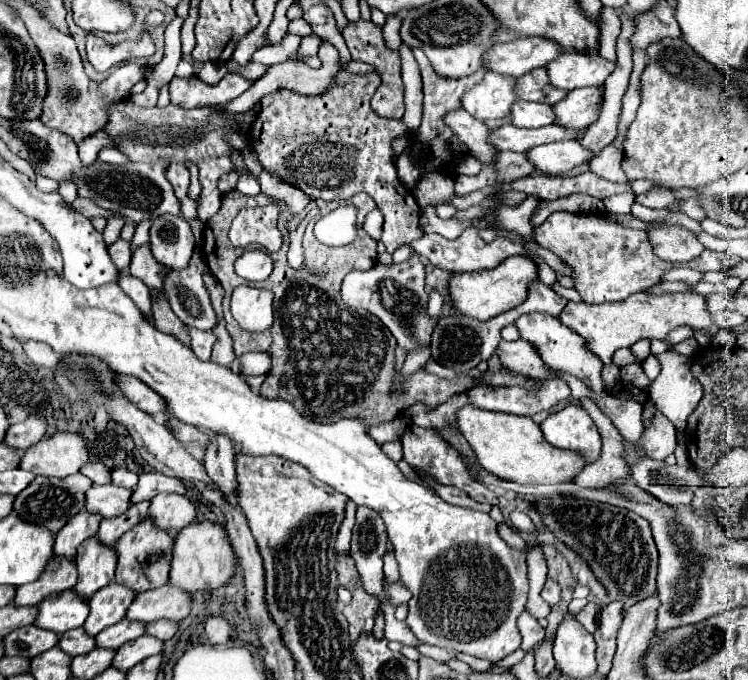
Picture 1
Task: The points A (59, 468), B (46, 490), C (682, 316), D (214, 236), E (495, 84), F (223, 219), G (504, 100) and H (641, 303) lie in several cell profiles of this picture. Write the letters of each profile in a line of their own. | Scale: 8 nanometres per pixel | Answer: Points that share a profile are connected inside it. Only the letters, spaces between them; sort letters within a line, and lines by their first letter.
A
B
C H
D F
E G

